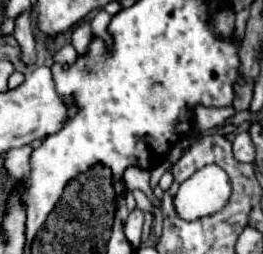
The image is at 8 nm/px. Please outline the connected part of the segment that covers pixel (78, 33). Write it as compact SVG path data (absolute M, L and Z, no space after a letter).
M83 21L83 23L79 23L79 25L75 25L73 27L73 37L71 37L71 43L73 43L73 47L77 49L77 53L79 55L83 55L85 51L87 51L87 45L89 45L89 41L91 41L91 27L89 27L89 23L87 21Z

